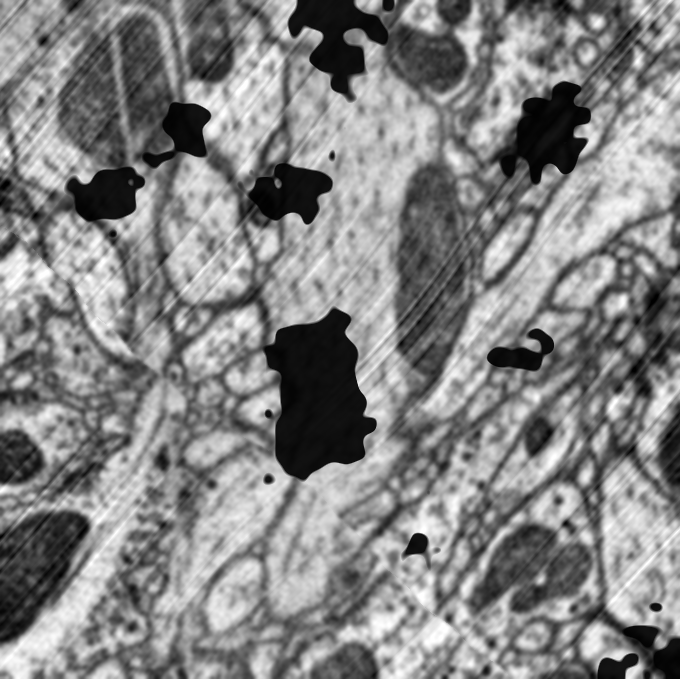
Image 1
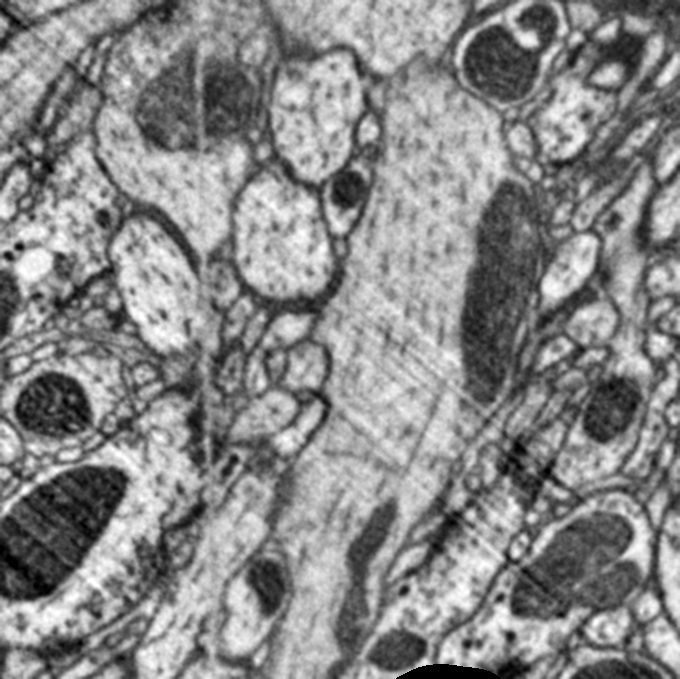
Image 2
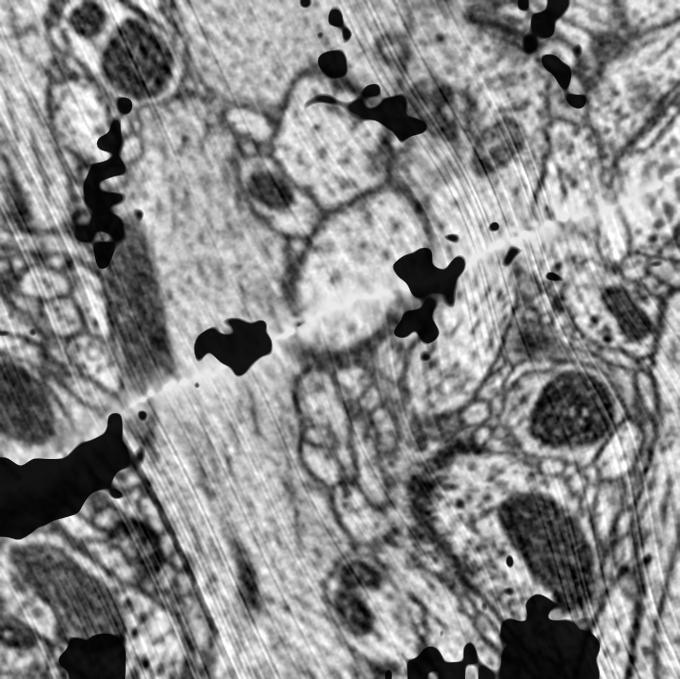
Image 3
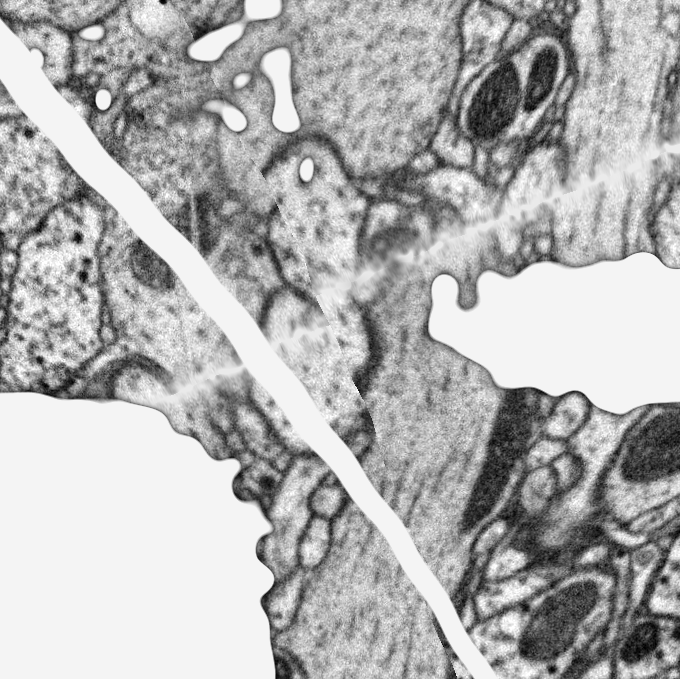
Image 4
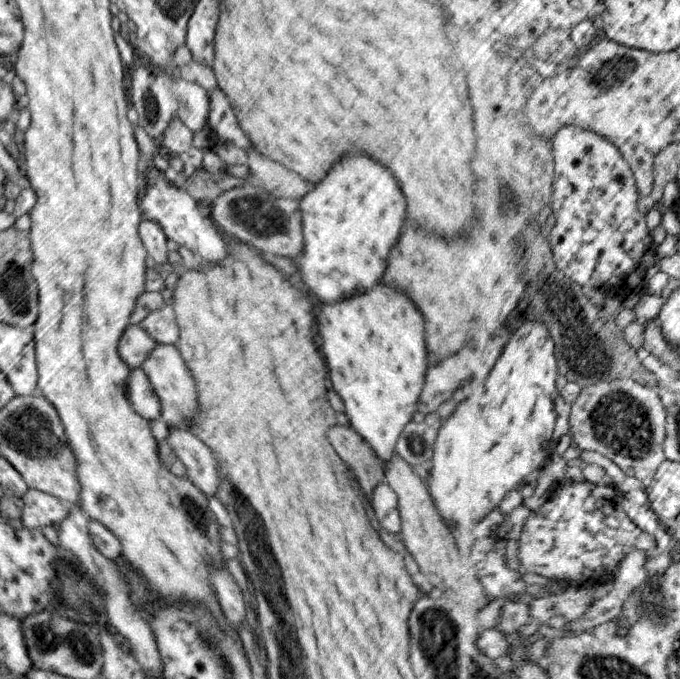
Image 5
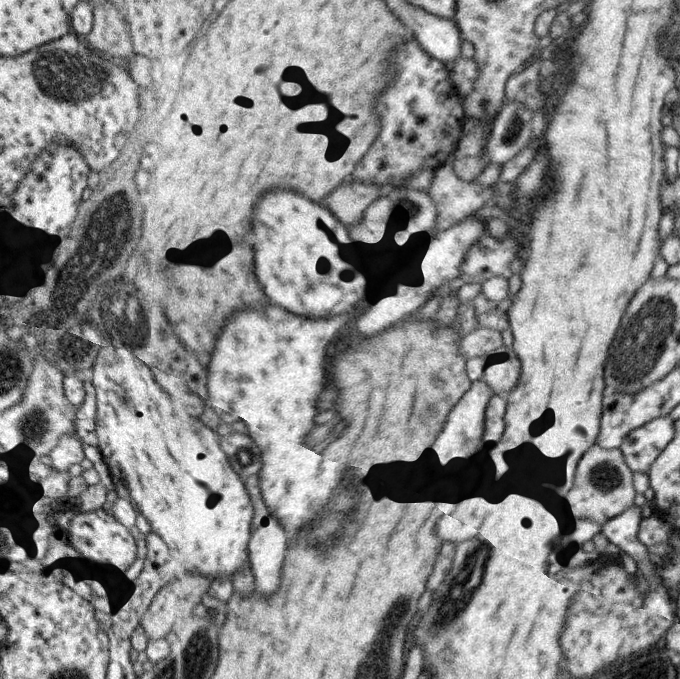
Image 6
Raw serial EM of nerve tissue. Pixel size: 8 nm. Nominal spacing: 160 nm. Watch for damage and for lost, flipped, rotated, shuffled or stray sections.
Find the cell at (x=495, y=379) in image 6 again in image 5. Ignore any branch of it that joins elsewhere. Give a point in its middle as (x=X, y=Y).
(x=134, y=346)

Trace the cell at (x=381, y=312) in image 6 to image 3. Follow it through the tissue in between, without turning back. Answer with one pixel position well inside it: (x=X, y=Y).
(x=78, y=118)

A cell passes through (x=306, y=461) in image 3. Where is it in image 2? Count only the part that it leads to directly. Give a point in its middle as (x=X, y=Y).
(x=314, y=412)

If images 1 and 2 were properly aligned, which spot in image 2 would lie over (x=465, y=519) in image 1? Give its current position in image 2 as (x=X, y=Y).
(x=521, y=505)

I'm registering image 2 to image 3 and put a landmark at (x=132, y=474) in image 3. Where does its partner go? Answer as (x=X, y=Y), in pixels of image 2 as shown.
(x=487, y=460)

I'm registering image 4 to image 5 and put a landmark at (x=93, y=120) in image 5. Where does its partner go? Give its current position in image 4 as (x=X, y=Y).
(x=606, y=98)

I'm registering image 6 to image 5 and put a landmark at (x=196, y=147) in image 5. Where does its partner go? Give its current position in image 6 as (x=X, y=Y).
(x=449, y=150)

